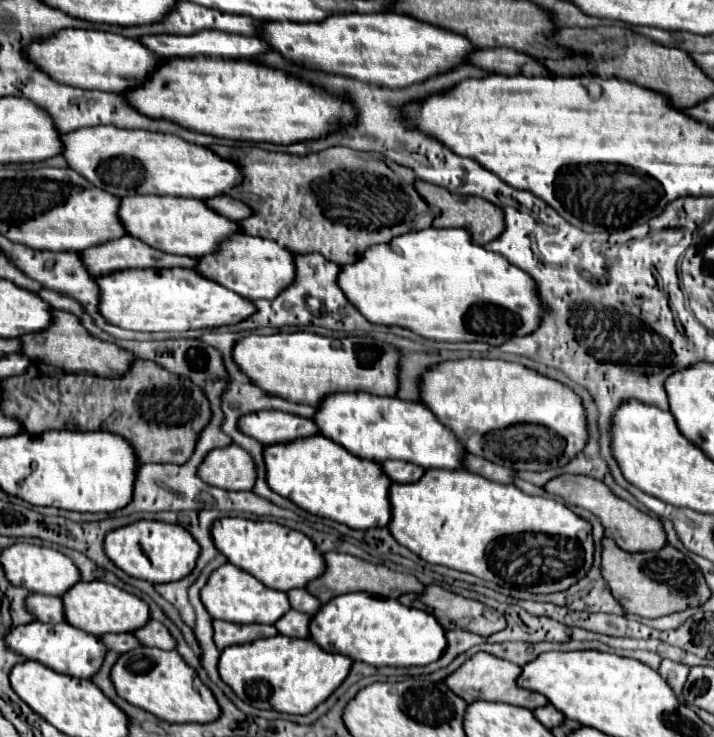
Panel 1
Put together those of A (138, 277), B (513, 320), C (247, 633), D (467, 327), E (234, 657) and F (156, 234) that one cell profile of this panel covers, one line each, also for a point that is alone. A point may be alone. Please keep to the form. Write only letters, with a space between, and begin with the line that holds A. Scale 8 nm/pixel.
A
B D
C
E
F

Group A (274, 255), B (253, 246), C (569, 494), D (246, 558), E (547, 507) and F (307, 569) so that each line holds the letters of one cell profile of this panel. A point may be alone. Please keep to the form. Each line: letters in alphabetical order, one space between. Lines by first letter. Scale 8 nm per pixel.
A B
C
D F
E

